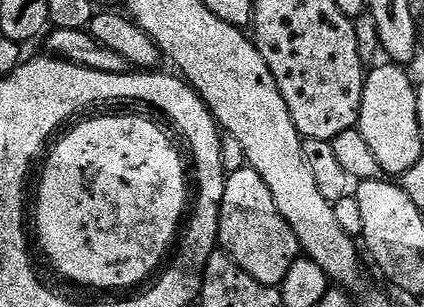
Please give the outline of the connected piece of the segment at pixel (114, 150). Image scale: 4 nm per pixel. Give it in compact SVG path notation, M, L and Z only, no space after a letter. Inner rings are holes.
M96 116L93 120L84 120L77 128L72 128L56 145L52 148L52 153L48 156L48 169L40 176L40 244L44 248L48 248L48 260L52 264L56 264L56 268L60 272L64 272L64 276L68 280L80 280L80 284L84 288L132 288L135 284L140 284L156 267L160 264L160 259L168 252L168 247L172 244L172 239L176 236L176 231L180 228L180 219L184 216L184 203L188 200L188 180L184 177L184 160L180 157L178 149L172 145L172 140L155 124L152 120L147 120L144 116Z

